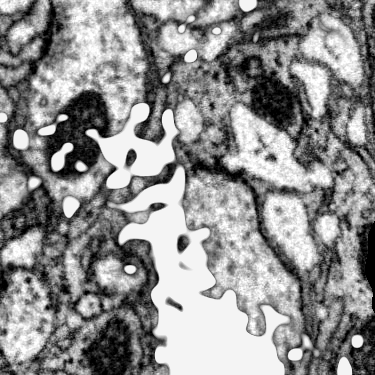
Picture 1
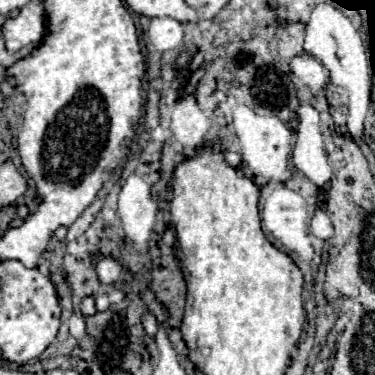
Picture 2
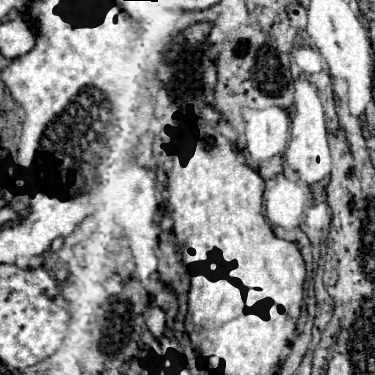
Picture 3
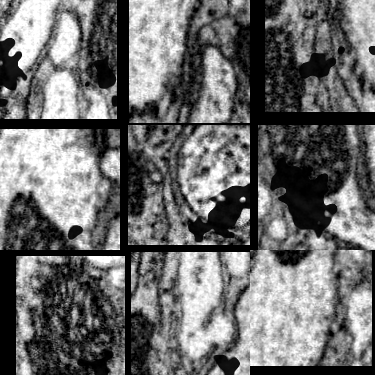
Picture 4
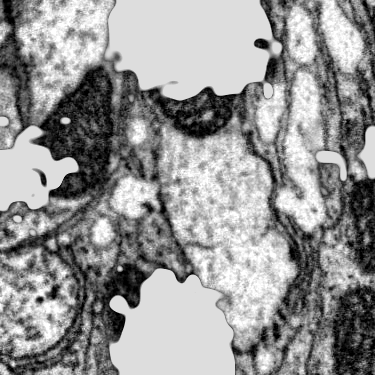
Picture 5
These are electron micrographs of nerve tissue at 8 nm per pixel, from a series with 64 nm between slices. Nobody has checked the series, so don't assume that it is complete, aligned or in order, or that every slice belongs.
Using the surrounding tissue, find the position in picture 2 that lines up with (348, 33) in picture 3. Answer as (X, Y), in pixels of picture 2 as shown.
(347, 39)

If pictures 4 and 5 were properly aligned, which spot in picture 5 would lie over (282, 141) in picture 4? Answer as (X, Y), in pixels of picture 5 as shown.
(99, 141)

